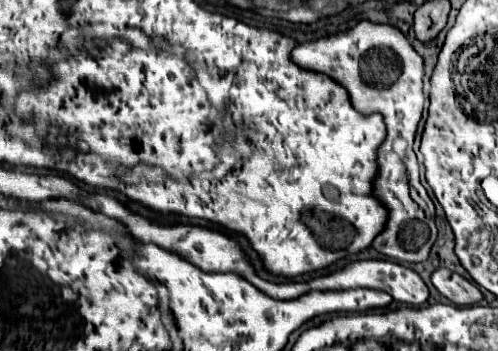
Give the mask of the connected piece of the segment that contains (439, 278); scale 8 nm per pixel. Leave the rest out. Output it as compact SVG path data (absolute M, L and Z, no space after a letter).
M448 268L434 270L432 284L442 296L446 296L456 306L470 306L482 300L482 292L470 280Z

